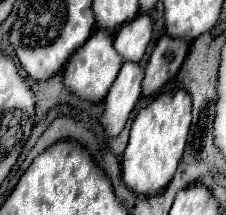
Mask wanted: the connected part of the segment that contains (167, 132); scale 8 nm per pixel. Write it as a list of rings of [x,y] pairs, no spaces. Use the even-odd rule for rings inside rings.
[[[185,90],[159,94],[147,108],[139,110],[131,124],[129,144],[123,152],[123,182],[135,194],[157,194],[173,178],[183,156],[191,126],[191,96]]]

